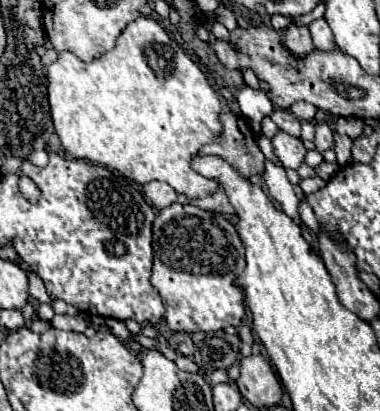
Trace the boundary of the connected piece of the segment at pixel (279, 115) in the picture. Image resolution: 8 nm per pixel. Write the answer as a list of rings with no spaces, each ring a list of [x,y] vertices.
[[[276,109],[270,119],[284,131],[284,133],[290,133],[292,137],[300,137],[300,121],[286,109]]]

